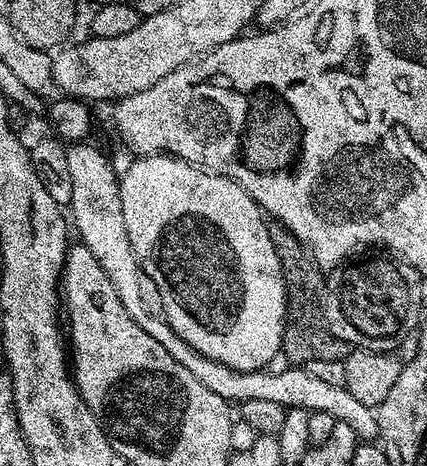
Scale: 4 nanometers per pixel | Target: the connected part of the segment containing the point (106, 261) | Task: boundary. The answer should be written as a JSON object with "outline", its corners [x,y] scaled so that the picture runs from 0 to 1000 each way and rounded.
{"outline":[[[192,303],[164,309],[155,318],[157,363],[166,378],[169,431],[162,457],[173,494],[185,496],[187,519],[199,521],[222,556],[239,571],[279,633],[279,646],[307,680],[340,715],[361,723],[382,749],[398,758],[485,835],[522,852],[534,865],[567,865],[578,858],[614,854],[625,861],[651,863],[670,878],[679,873],[710,876],[719,882],[770,886],[792,906],[813,910],[848,948],[876,948],[888,936],[885,903],[876,876],[850,869],[845,861],[822,850],[806,826],[770,826],[724,800],[710,788],[679,788],[660,800],[635,803],[623,792],[609,796],[564,796],[541,792],[518,777],[494,775],[443,740],[405,706],[384,678],[358,674],[358,659],[375,652],[372,620],[363,603],[335,577],[314,530],[297,509],[297,487],[290,481],[288,440],[283,438],[283,401],[276,369],[269,371],[248,333],[222,313]]]}

